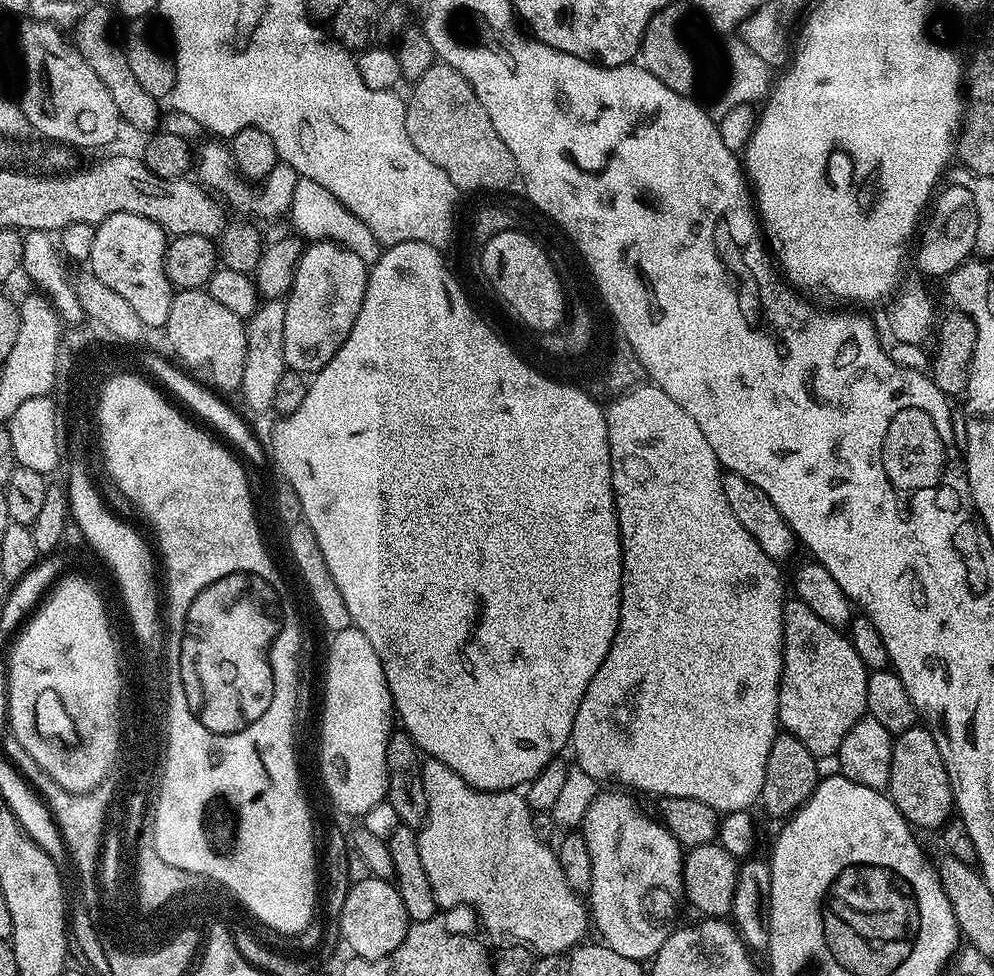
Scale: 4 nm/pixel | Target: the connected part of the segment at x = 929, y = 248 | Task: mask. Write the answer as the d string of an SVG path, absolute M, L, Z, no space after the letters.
M955 184L943 187L935 197L932 211L932 224L927 228L920 244L916 262L919 270L934 278L946 278L957 271L968 258L975 253L978 212L976 202L970 190Z

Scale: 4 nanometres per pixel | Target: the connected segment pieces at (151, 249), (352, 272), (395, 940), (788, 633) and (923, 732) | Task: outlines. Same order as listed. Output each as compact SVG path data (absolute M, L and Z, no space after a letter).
M110 214L95 225L94 250L90 261L91 275L96 276L111 290L120 294L131 309L152 330L163 329L170 318L174 289L168 281L164 255L169 237L150 218L138 214Z
M317 240L305 247L286 297L284 363L289 369L315 374L324 369L334 354L338 354L342 342L346 342L346 338L350 338L350 330L354 330L358 310L362 310L369 271L369 265L364 264L352 248L346 248L335 240Z
M369 878L352 884L346 894L345 905L342 906L340 921L340 939L348 943L349 953L362 960L377 960L390 954L406 938L406 930L410 923L406 914L406 906L402 906L402 898L398 894L392 880Z
M795 598L785 599L784 609L782 610L782 626L784 627L784 665L780 675L780 693L778 694L779 727L787 735L798 738L798 742L802 742L802 746L806 746L806 750L810 750L812 756L820 757L837 754L842 746L842 738L846 738L846 733L850 731L850 726L854 726L854 722L862 719L868 711L866 706L866 682L870 675L868 667L862 662L862 658L858 658L858 654L848 640L847 635L841 629L822 622L822 618L818 618L818 614L814 614L814 610L810 610L810 606L806 606L806 602Z
M917 726L906 730L892 741L892 761L890 762L890 782L886 795L892 805L908 819L913 829L943 829L954 812L952 787L938 750L936 735L927 726Z

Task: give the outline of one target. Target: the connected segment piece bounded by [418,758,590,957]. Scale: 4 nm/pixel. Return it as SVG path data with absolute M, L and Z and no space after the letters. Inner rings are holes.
M431 758L425 759L421 763L420 769L422 770L422 786L426 786L428 809L424 823L418 829L418 854L422 854L422 867L426 869L426 878L430 878L430 890L434 890L437 909L460 908L465 904L466 907L476 911L481 926L490 935L504 940L500 942L523 944L524 947L532 949L533 953L539 954L541 957L571 953L572 949L587 937L584 935L587 934L588 928L590 932L590 908L579 894L570 890L570 884L566 882L566 874L562 874L562 866L558 862L555 851L545 841L540 840L538 834L534 834L534 826L532 825L534 813L529 808L523 791L483 792L469 786L462 777L454 774L454 770L450 770L450 766Z

